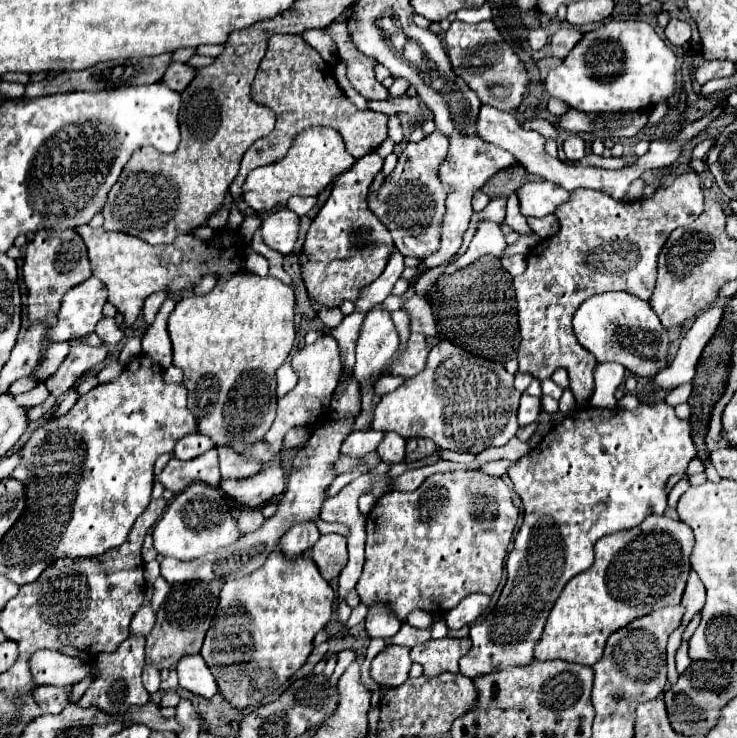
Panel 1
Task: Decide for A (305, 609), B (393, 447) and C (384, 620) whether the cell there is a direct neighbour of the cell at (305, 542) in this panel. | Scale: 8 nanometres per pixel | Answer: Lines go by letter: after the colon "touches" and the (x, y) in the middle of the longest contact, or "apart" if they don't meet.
A: touches (288, 555)
B: apart
C: apart

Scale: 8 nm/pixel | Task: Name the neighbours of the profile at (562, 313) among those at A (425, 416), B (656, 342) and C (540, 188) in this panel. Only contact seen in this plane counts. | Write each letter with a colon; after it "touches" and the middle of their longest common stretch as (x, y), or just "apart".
A: touches (527, 373)
B: touches (589, 297)
C: touches (562, 202)

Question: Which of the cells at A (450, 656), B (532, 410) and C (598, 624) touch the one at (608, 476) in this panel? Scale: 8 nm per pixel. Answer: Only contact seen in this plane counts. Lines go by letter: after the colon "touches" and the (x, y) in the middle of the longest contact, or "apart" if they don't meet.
A: touches (465, 654)
B: apart
C: touches (585, 570)

